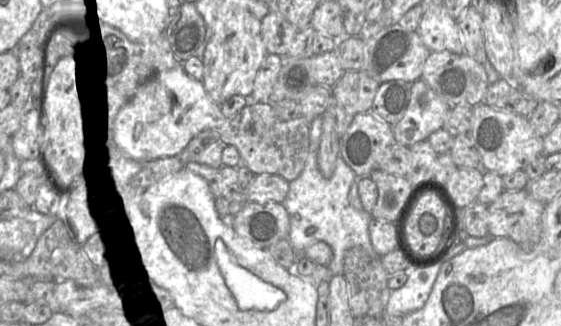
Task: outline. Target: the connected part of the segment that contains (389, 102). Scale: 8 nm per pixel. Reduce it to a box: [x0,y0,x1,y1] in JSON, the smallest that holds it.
[370,81,412,127]

